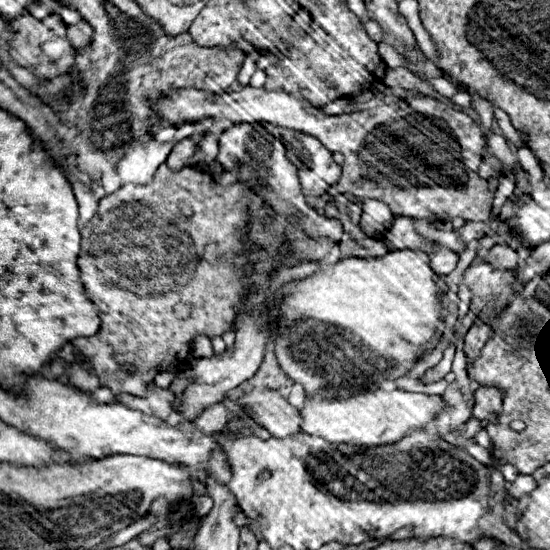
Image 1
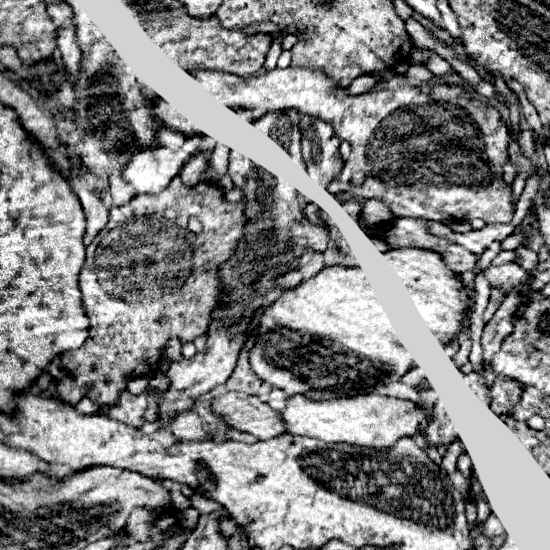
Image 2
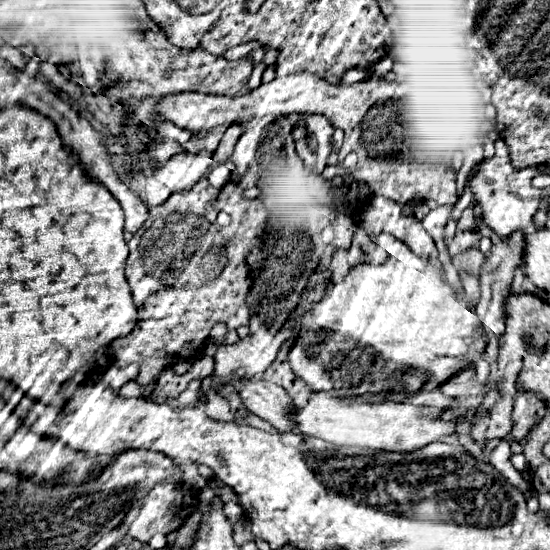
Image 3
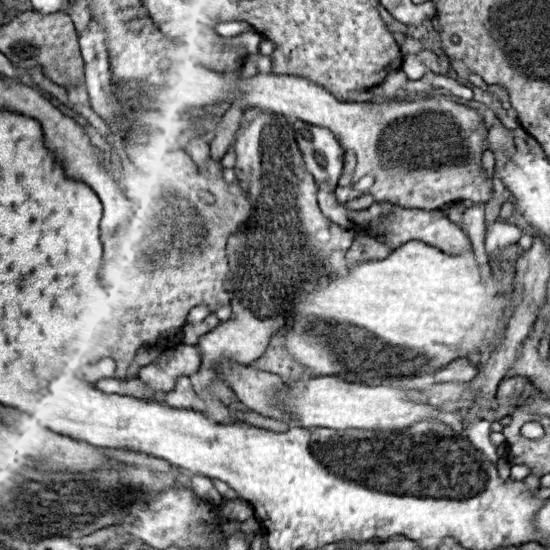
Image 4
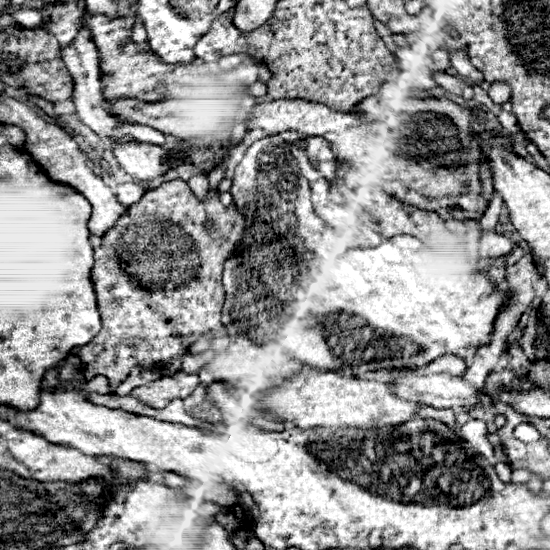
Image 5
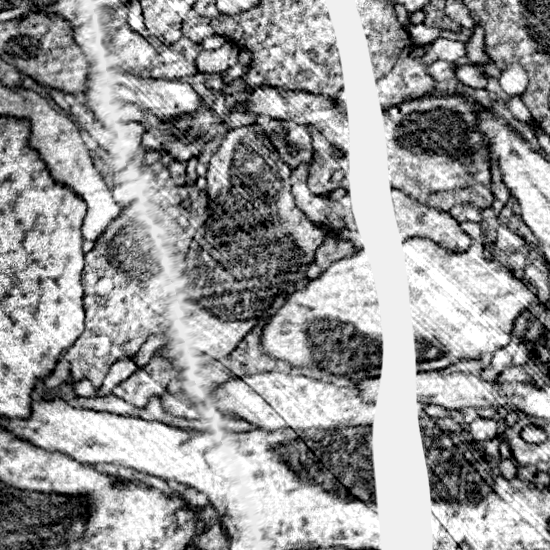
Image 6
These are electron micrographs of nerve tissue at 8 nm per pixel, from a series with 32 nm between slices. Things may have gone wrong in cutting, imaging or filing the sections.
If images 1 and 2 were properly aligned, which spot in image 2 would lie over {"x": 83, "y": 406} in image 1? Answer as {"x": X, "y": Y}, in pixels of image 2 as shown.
{"x": 64, "y": 418}

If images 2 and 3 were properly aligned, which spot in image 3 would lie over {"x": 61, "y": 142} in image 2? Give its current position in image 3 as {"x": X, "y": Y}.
{"x": 101, "y": 149}

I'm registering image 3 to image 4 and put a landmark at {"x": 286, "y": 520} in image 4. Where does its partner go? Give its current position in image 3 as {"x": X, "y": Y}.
{"x": 271, "y": 514}

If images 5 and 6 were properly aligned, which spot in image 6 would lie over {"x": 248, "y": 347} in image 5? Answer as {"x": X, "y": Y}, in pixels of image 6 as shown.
{"x": 209, "y": 323}

